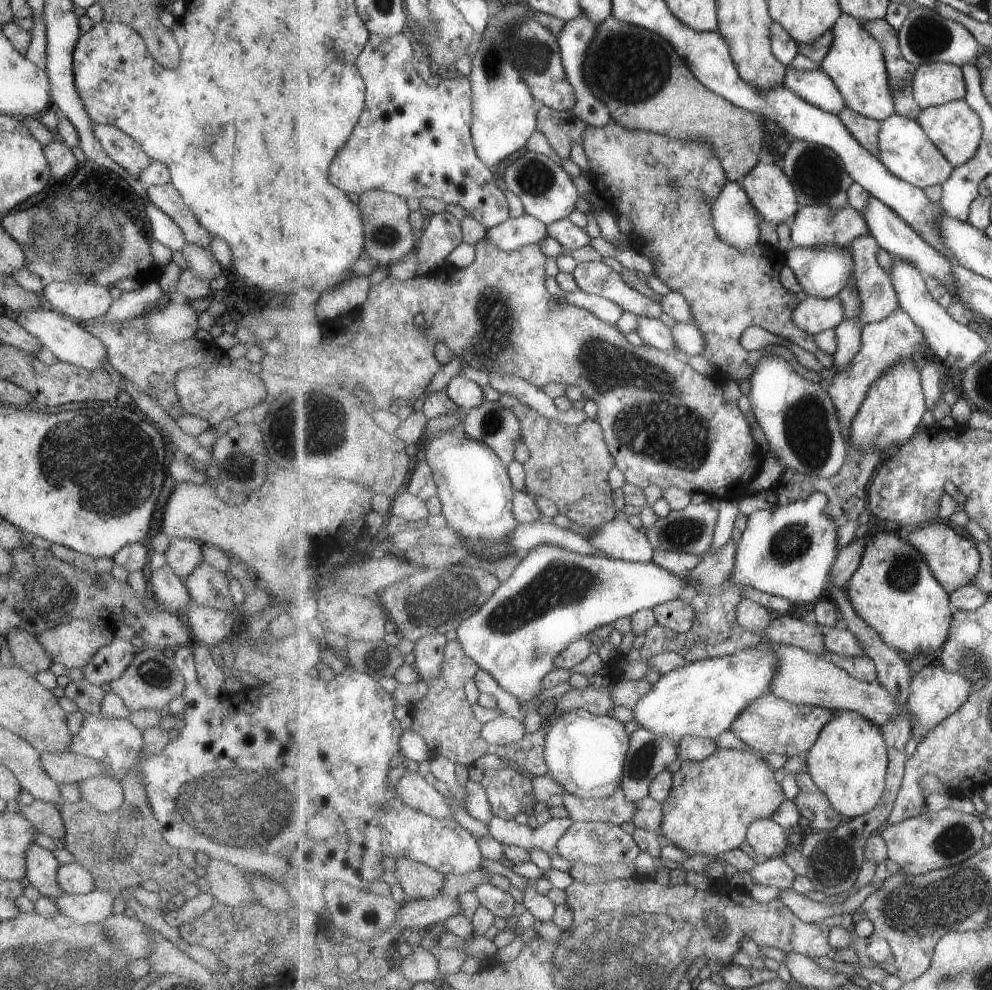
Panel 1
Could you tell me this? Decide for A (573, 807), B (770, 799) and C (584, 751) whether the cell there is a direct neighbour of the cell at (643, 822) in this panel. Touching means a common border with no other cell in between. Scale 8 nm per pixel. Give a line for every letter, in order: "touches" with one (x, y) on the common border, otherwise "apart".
A: touches (635, 813)
B: touches (662, 827)
C: apart

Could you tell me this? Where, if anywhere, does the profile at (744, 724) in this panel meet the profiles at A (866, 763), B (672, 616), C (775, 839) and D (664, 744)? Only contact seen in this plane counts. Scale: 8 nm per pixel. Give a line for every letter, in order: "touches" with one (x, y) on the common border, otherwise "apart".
A: touches (821, 732)
B: apart
C: apart
D: apart

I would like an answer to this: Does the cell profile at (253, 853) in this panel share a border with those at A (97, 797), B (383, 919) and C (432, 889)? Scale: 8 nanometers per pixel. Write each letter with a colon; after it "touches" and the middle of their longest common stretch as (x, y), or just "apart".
A: touches (112, 778)
B: touches (348, 885)
C: touches (422, 863)

